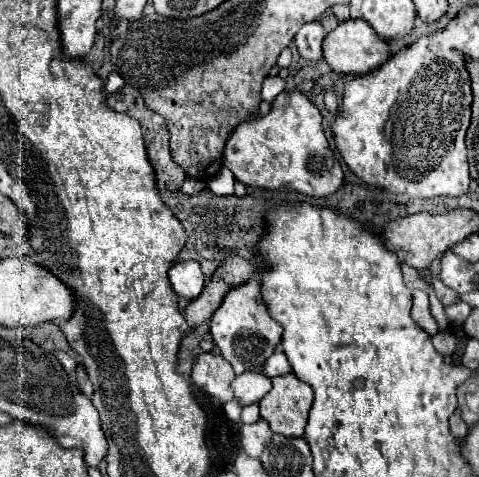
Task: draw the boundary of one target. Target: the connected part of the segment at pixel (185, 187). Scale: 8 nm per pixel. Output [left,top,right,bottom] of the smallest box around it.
[180,178,206,196]

